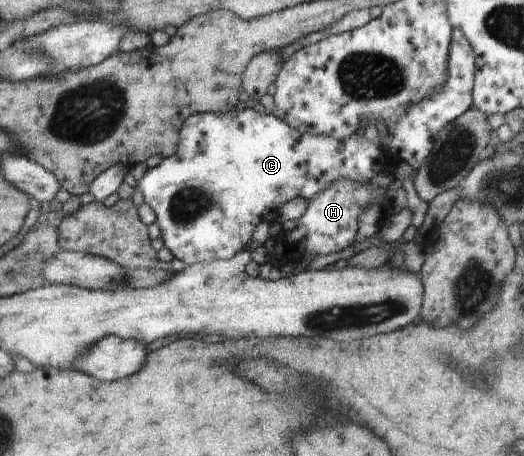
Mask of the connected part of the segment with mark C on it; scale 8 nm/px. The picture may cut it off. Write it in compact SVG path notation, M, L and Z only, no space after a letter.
M461 28L452 29L448 54L450 60L447 64L447 78L440 92L408 107L394 121L394 126L387 130L386 135L379 134L372 142L365 137L358 140L355 135L337 141L331 136L298 132L284 119L256 112L250 107L242 111L232 109L225 113L190 116L184 122L182 132L179 132L182 138L175 154L163 158L159 165L148 169L134 187L142 190L144 203L154 210L164 246L174 258L188 265L229 259L246 249L254 228L262 222L262 212L272 214L280 211L292 199L300 197L311 201L343 179L353 180L354 184L370 183L375 174L382 172L387 165L391 168L397 161L406 162L414 172L417 171L432 152L440 130L474 106L476 52Z

